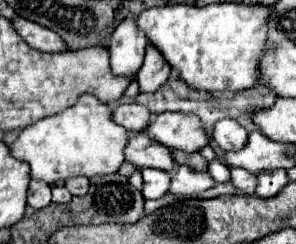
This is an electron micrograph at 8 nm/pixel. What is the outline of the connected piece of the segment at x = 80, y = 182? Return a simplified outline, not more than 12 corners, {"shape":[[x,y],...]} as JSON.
{"shape":[[87,177],[65,181],[71,195],[85,195],[89,189]]}

